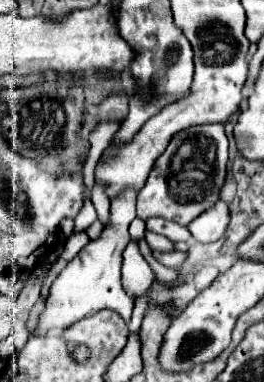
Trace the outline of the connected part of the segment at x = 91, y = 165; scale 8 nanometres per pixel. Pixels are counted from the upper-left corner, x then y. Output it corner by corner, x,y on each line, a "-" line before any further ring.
103,121
97,123
89,134
90,150
83,169
85,189
87,189
87,191
83,191
83,197
85,197
85,199
91,199
91,191
93,191
94,184
94,170
97,161
101,157
104,149
108,147
108,142
110,142
120,127
121,124
119,123

